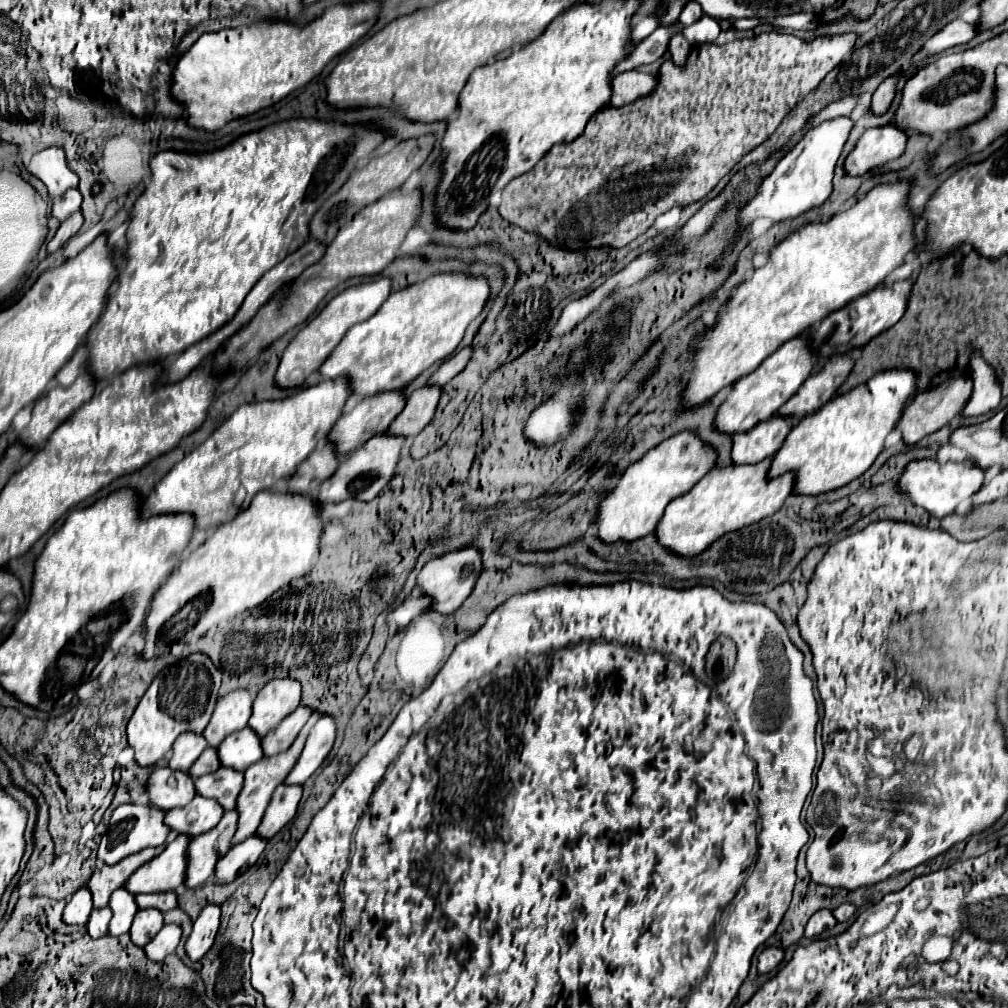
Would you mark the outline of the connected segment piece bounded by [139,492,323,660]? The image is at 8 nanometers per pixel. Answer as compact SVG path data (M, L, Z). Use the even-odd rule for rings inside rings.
M259 492L247 510L219 526L155 592L143 622L145 646L139 656L149 660L181 640L189 644L191 638L263 604L281 586L307 574L319 556L321 530L319 506L313 498Z

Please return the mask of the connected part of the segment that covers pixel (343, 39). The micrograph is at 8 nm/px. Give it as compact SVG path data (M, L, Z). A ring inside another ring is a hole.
M377 2L337 4L307 26L265 20L245 28L203 34L181 54L171 76L171 96L183 104L191 128L217 132L227 122L269 108L293 90L303 88L373 26L377 12Z

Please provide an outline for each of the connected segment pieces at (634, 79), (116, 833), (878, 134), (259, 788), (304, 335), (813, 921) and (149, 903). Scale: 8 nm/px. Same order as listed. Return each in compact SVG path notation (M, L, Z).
M627 72L613 80L611 84L611 106L627 106L637 98L651 96L659 84L657 76L649 76L643 72Z
M121 804L113 810L109 826L107 826L107 834L101 836L101 844L97 850L97 858L103 860L105 864L115 864L123 858L127 858L129 854L137 854L143 848L149 846L161 846L171 830L167 830L167 826L163 824L163 810L155 808L155 806L137 806L137 804Z
M887 124L881 128L867 130L857 146L849 152L843 162L843 168L849 176L863 176L875 168L881 168L889 160L895 160L903 154L907 144L907 134L895 130L895 126Z
M315 714L315 716L311 716L311 718L307 720L307 724L303 726L303 730L299 732L297 740L293 742L293 746L291 746L287 752L283 752L283 754L279 754L279 756L275 756L275 758L261 758L259 762L251 764L251 766L243 772L243 776L245 776L243 788L241 788L241 792L239 792L239 796L237 796L237 802L235 802L235 810L237 810L239 818L237 818L237 830L235 830L235 836L233 836L233 840L231 840L231 846L239 844L239 842L243 842L243 840L247 840L249 836L255 834L255 830L259 828L259 822L261 822L261 818L263 818L263 810L267 808L267 802L271 800L273 790L283 782L283 778L287 776L287 770L291 770L295 758L299 756L299 750L303 750L303 738L307 736L307 730L309 730L319 718L321 718L321 714Z
M381 278L381 280L373 280L373 282L365 282L365 284L347 288L345 292L341 292L333 300L329 300L323 306L323 310L285 348L279 368L275 372L275 386L293 388L303 378L307 378L309 374L319 370L319 366L325 362L325 358L331 354L331 350L341 342L345 332L351 326L371 318L379 310L379 306L389 298L389 294L391 294L391 282L389 282L389 278Z
M819 910L819 912L815 912L815 914L809 918L809 922L807 922L807 926L805 926L805 938L815 938L815 936L819 936L823 930L833 928L835 924L837 924L837 922L835 922L831 910Z
M159 892L159 894L137 894L135 904L139 910L143 908L157 908L161 912L177 908L177 894L175 892Z

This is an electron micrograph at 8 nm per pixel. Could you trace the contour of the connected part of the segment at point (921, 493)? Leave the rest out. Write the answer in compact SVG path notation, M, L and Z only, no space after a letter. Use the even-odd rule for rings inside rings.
M915 460L911 462L903 476L899 478L899 490L905 490L915 506L925 508L931 516L935 518L945 518L953 514L965 500L969 500L981 486L983 486L985 470L981 470L975 462L971 460L947 460L947 462L937 462L937 460Z

